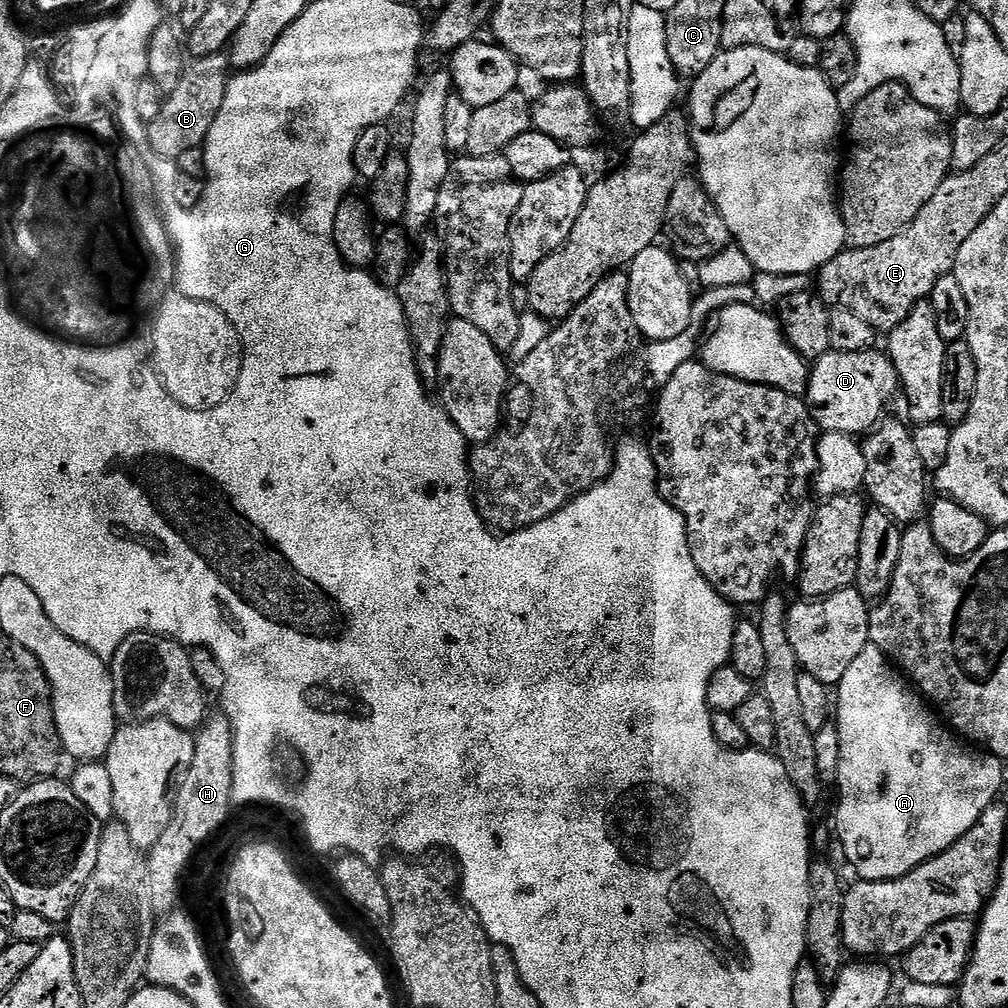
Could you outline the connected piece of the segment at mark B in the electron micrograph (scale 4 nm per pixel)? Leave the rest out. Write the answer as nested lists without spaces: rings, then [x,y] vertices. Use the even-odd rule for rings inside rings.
[[[227,55],[207,56],[201,60],[193,59],[181,74],[178,86],[167,93],[162,114],[147,125],[150,146],[160,156],[161,161],[176,162],[186,150],[201,147],[208,139],[222,104],[226,98],[226,90],[230,79],[230,60]]]

